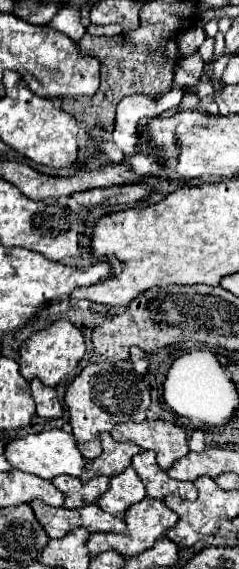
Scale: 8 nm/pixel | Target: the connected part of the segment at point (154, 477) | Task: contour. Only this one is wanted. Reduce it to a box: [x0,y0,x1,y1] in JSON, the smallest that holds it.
[131,451,197,501]

